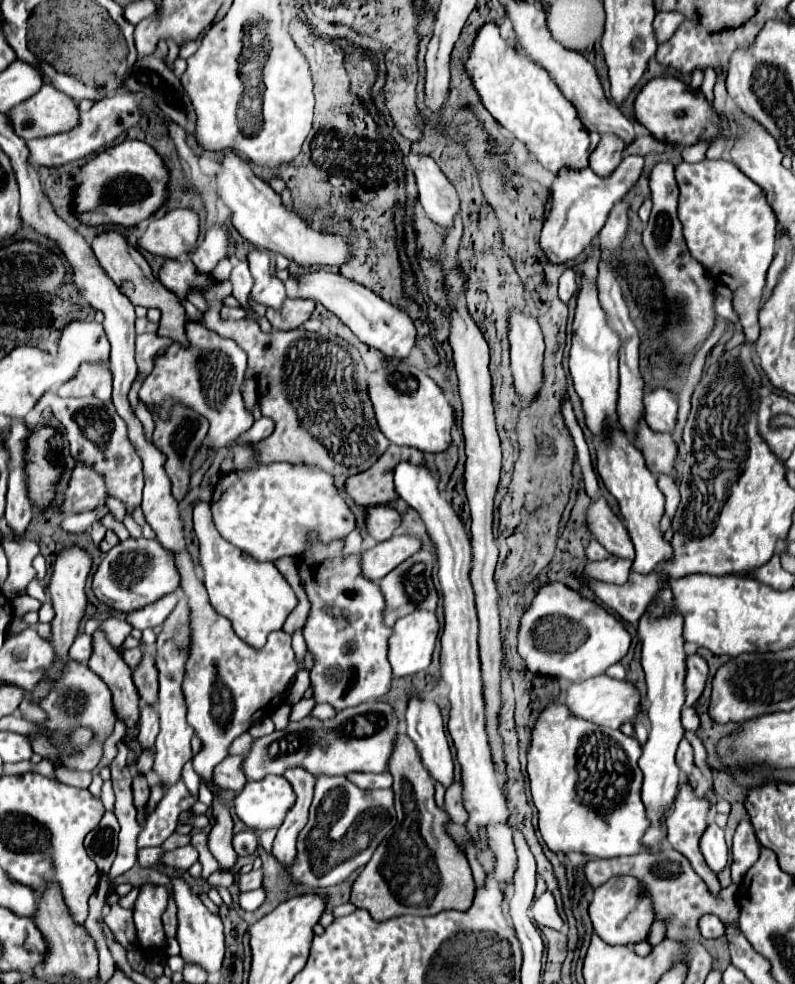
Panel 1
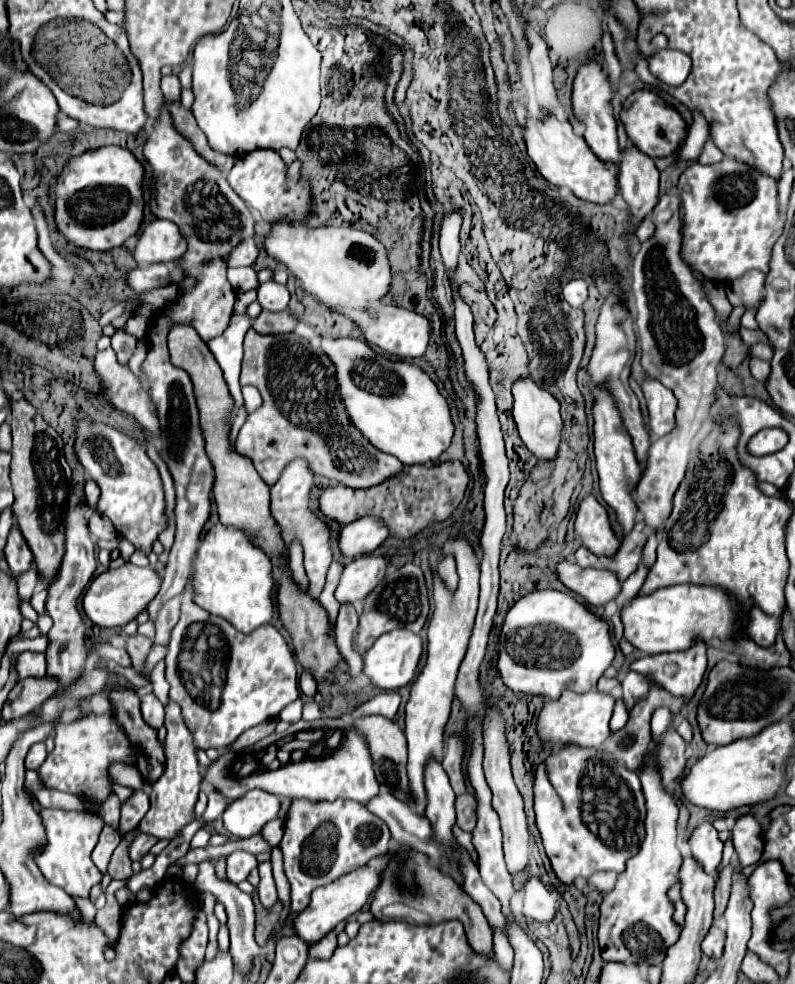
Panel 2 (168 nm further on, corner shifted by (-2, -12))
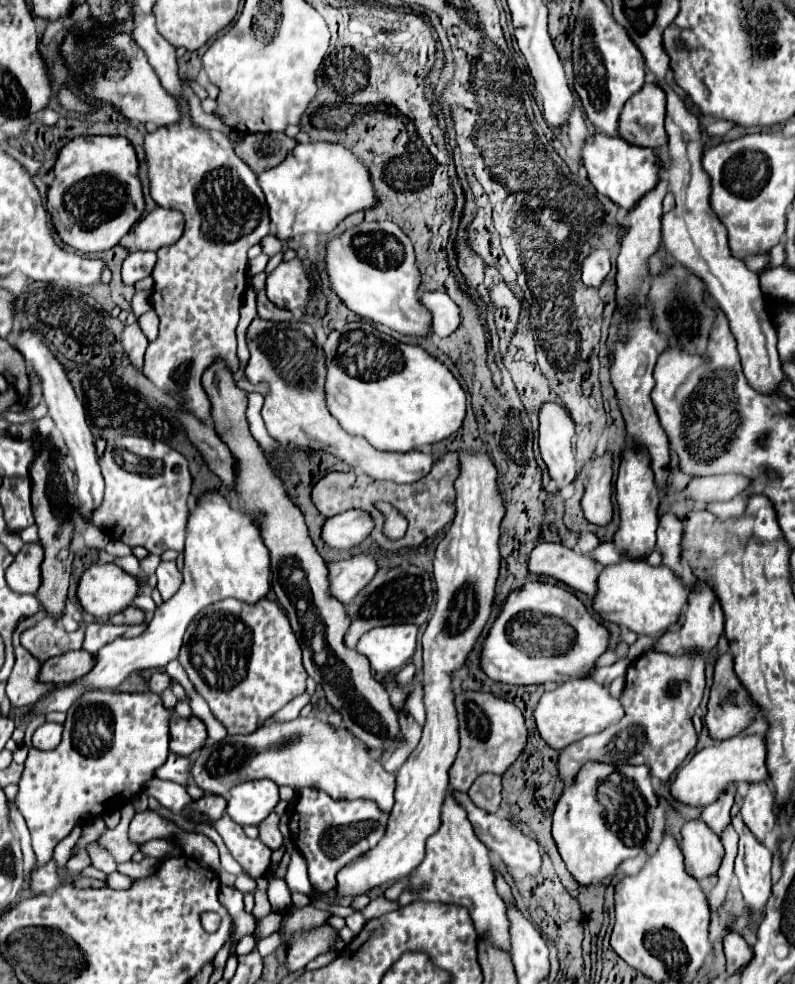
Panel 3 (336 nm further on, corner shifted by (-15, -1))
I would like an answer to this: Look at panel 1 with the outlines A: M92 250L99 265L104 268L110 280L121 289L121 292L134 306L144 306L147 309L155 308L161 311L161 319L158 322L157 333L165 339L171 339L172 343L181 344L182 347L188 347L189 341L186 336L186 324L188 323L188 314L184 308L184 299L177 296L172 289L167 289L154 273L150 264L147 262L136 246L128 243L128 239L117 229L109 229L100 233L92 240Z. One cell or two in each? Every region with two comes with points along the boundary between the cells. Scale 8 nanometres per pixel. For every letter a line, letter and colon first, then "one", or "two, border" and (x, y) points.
A: one

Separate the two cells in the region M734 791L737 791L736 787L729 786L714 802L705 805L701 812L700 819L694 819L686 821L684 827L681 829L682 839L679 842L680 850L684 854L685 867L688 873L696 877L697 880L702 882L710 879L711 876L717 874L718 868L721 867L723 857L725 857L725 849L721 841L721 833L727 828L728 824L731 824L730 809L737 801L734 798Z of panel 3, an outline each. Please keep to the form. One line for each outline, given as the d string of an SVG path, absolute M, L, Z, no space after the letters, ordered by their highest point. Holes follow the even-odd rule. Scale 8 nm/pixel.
M729 786L714 802L701 809L702 821L717 835L721 835L727 825L731 824L730 809L737 801L737 798L734 798L734 791L737 791L736 787Z
M702 818L686 821L681 831L679 846L688 873L702 882L704 877L715 876L725 857L721 835L709 829Z

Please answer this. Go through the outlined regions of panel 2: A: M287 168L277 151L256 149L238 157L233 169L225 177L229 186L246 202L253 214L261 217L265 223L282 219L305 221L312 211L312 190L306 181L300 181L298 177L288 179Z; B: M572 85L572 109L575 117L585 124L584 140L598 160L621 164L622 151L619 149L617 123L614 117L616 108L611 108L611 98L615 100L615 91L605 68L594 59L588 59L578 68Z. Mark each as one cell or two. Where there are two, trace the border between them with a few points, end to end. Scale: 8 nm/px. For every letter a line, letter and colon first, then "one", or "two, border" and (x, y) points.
A: one
B: one

